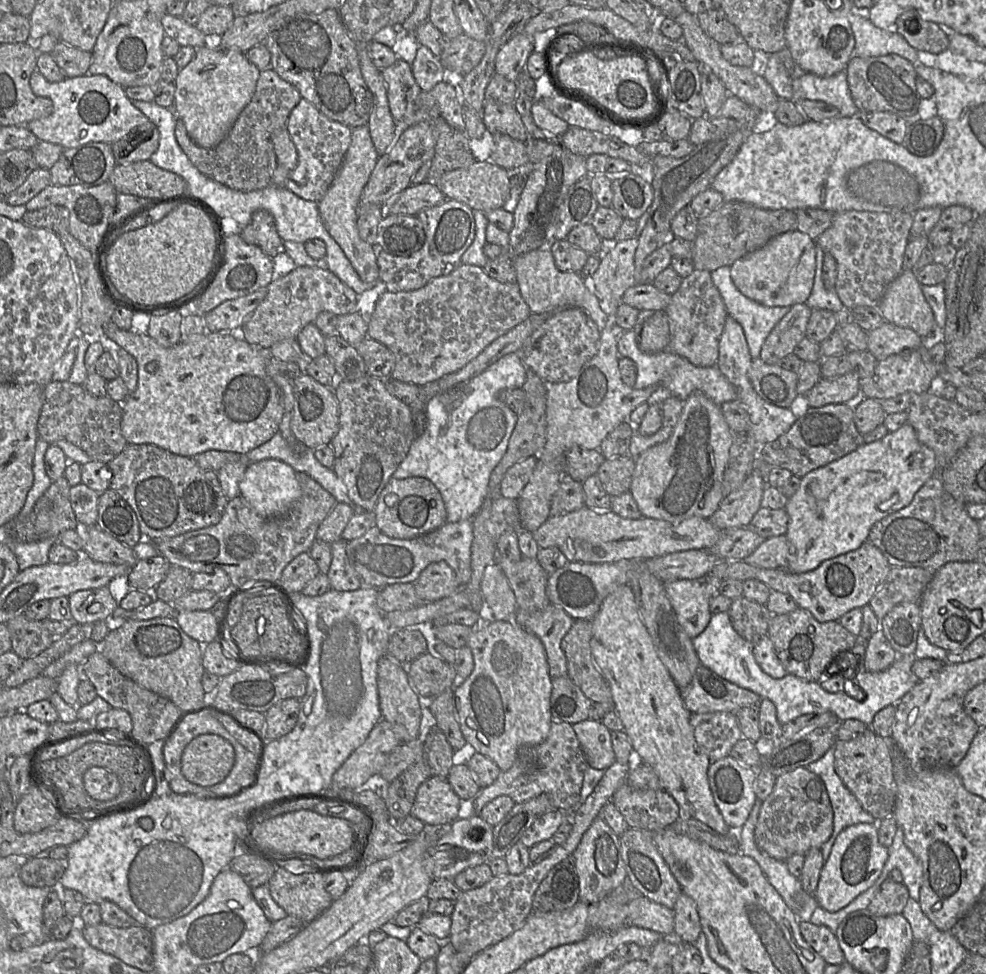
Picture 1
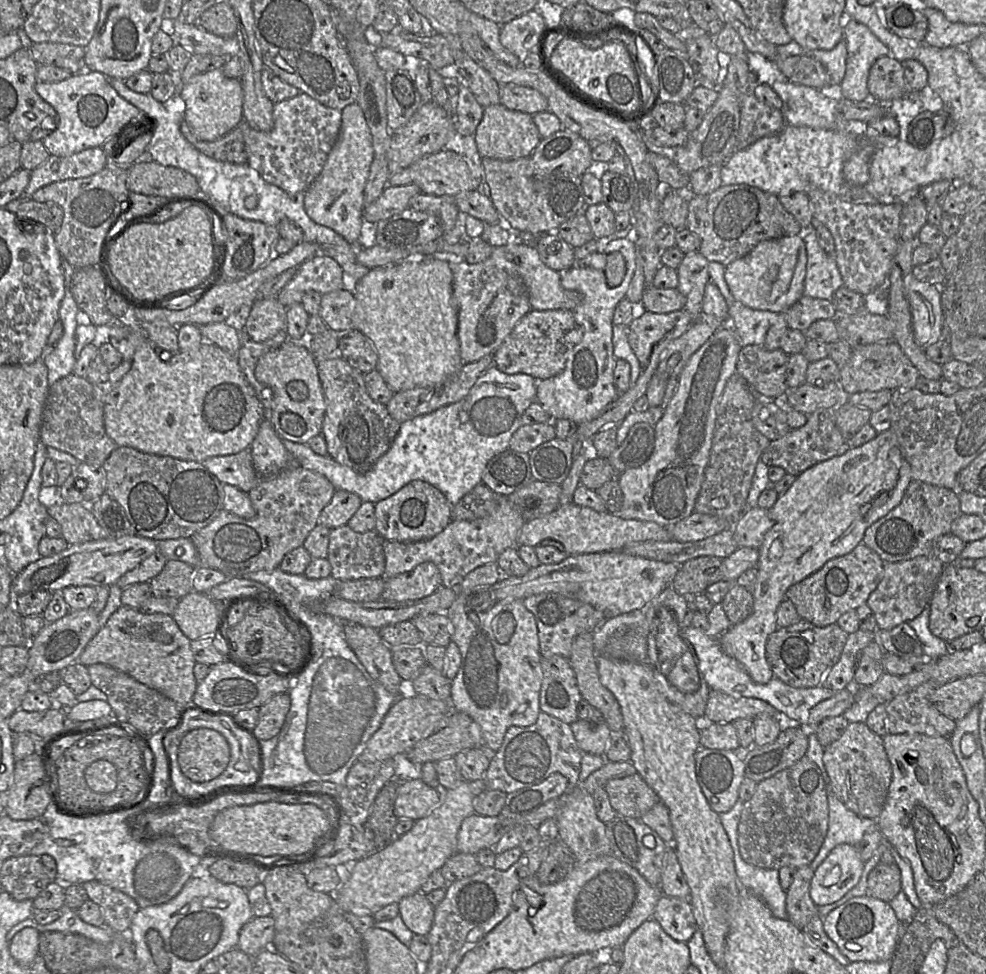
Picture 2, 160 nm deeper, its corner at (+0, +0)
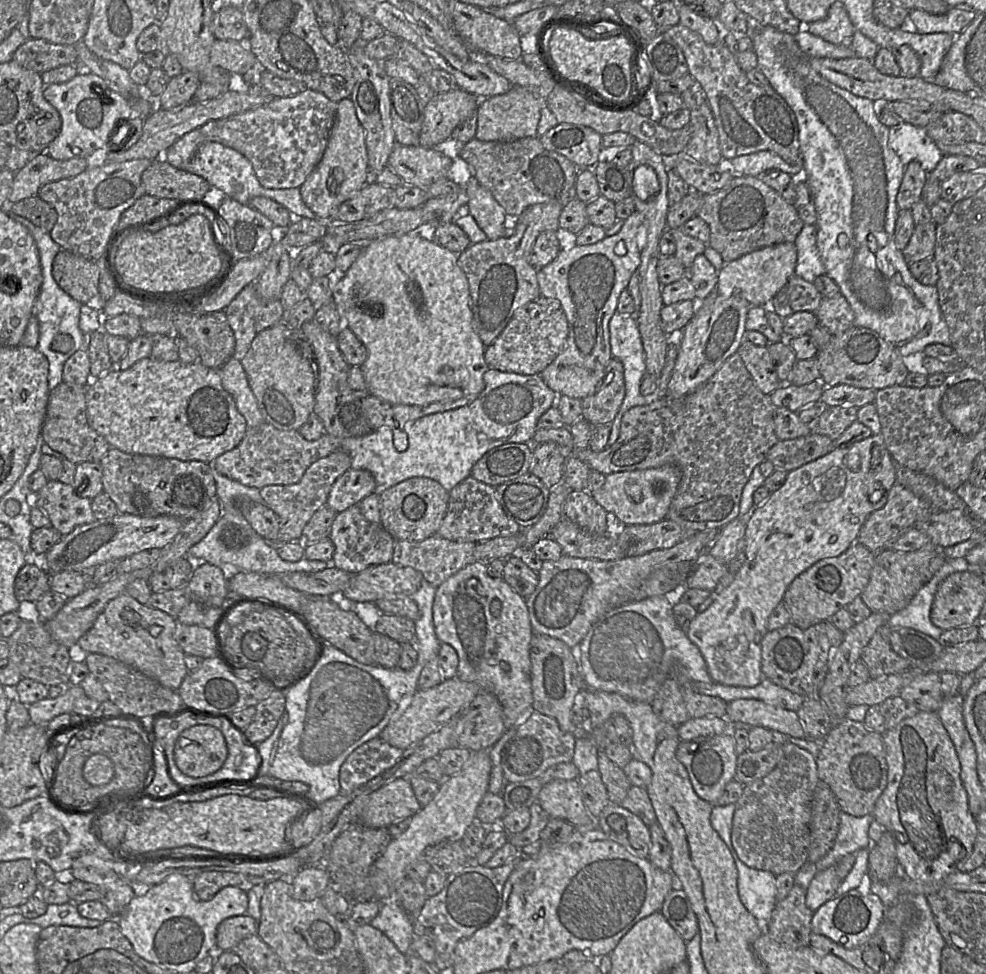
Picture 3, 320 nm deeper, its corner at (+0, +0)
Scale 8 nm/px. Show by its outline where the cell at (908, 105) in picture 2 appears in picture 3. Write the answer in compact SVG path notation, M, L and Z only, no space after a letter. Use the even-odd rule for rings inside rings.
M902 121L889 128L889 145L904 166L917 161L927 175L934 171L944 156L936 143L927 136L925 128Z

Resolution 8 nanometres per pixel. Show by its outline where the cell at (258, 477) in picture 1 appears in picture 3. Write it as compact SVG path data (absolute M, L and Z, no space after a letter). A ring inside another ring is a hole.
M232 356L219 369L219 373L223 387L233 397L238 411L246 420L248 428L265 422L241 361Z

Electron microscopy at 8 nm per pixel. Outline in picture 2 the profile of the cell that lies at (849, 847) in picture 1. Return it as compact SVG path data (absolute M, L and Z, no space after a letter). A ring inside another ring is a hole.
M841 844L833 848L815 870L810 897L816 906L840 900L859 881L864 863L855 846Z

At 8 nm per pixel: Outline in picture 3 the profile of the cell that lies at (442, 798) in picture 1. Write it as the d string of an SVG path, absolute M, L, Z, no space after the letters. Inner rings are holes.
M399 778L369 795L359 823L369 828L387 828L396 821L412 818L422 807L409 778Z

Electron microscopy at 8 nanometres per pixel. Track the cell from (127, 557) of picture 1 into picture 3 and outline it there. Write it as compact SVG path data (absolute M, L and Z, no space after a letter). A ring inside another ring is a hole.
M59 480L48 481L36 494L36 506L50 519L51 526L63 536L76 527L94 522L96 519L91 500L80 498L73 485Z

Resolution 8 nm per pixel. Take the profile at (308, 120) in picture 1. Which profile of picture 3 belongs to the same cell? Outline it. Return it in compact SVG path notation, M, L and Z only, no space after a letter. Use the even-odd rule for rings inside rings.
M305 89L291 97L275 97L263 106L211 120L184 134L161 158L173 167L184 170L201 144L218 142L244 155L251 162L263 187L300 188L322 159L336 111L336 102L311 89Z

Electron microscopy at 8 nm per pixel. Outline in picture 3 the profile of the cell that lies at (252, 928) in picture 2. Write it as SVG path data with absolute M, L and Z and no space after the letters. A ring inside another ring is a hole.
M239 915L224 919L216 930L216 944L223 951L230 951L241 940L257 935L258 921L249 915Z

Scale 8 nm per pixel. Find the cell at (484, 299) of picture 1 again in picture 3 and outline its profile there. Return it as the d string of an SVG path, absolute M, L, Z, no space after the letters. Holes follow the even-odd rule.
M559 202L530 206L519 216L513 236L471 244L459 254L458 265L469 283L473 329L485 347L501 334L517 309L541 296L537 269L529 263L529 256L541 233L560 227L562 208Z

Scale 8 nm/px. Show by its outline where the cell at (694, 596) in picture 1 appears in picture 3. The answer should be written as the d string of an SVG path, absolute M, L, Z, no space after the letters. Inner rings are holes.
M880 434L871 435L861 441L853 443L849 447L833 449L826 455L811 461L803 466L789 471L783 485L775 492L770 493L764 503L755 506L749 516L746 517L746 530L743 541L745 561L734 575L731 584L718 594L713 594L713 602L701 613L698 613L690 621L686 632L689 640L700 650L711 679L719 684L738 687L755 687L764 679L761 671L761 640L767 633L766 623L773 609L782 603L784 593L791 582L803 571L824 558L836 557L842 554L850 545L857 542L859 530L867 517L874 511L882 508L888 499L891 487L896 483L895 462L887 450L883 437Z

